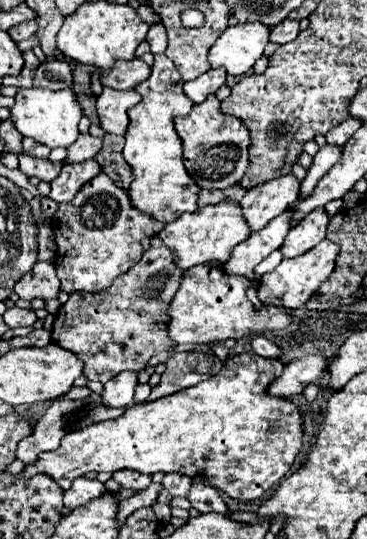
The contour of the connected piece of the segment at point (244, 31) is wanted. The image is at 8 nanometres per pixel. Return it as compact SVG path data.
M262 22L232 24L210 48L208 60L212 68L224 66L228 74L238 76L252 70L268 44L270 28Z

